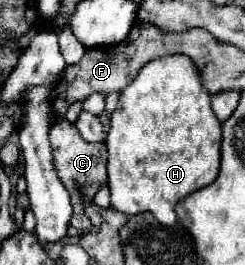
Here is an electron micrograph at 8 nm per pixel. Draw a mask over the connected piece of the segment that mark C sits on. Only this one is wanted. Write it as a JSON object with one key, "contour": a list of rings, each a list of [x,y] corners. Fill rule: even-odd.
{"contour":[[[57,120],[49,130],[49,140],[51,140],[51,148],[53,148],[53,158],[55,158],[55,166],[57,166],[57,174],[59,180],[63,182],[63,186],[67,188],[69,196],[71,196],[71,204],[73,204],[73,218],[71,218],[71,226],[81,230],[81,232],[89,232],[91,230],[91,220],[85,216],[79,194],[77,194],[77,184],[87,186],[87,184],[95,184],[95,190],[99,188],[101,182],[107,182],[107,148],[104,143],[89,143],[81,138],[81,134],[77,132],[75,125],[68,120]]]}

